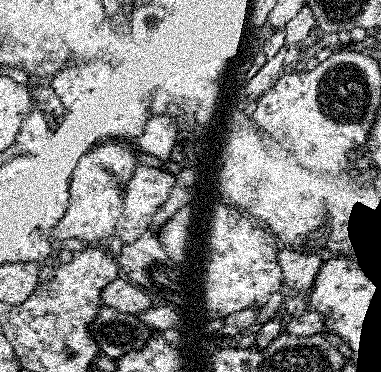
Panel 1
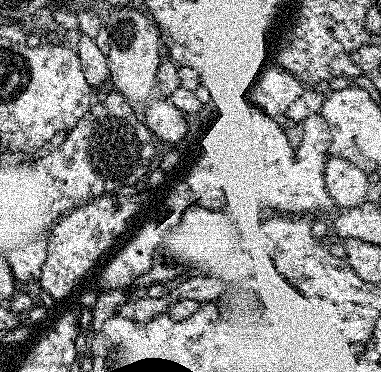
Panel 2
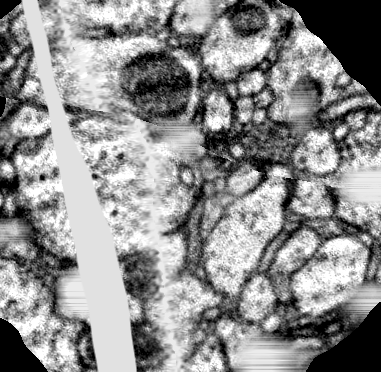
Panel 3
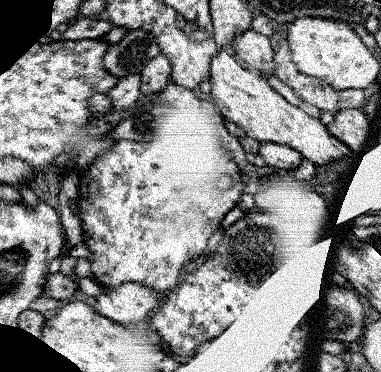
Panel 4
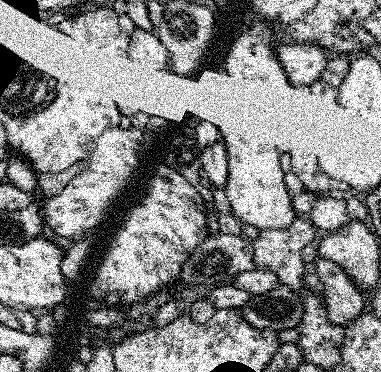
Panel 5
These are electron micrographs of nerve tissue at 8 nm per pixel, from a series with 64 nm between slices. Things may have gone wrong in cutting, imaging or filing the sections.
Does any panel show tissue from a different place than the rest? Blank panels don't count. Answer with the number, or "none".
none

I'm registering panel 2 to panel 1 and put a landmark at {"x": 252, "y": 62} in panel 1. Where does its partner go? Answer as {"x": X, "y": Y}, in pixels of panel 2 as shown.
{"x": 108, "y": 40}

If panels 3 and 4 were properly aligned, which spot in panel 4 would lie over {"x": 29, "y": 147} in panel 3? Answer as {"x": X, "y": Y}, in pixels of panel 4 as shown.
{"x": 108, "y": 281}

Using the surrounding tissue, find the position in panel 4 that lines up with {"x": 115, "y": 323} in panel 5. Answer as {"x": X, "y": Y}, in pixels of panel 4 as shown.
{"x": 68, "y": 179}

